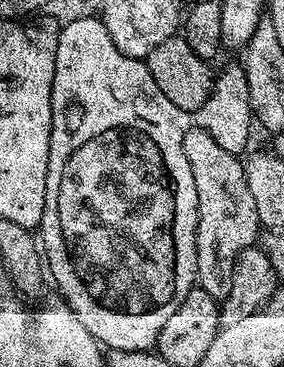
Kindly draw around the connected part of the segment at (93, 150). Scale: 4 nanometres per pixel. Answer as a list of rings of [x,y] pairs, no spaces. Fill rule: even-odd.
[[[99,17],[72,19],[64,28],[59,28],[56,36],[56,60],[52,82],[52,128],[46,169],[46,193],[38,235],[42,240],[42,255],[46,260],[47,274],[51,282],[53,279],[60,286],[60,291],[64,294],[63,302],[78,317],[78,321],[86,325],[86,329],[96,338],[97,343],[113,351],[152,351],[156,345],[156,338],[162,333],[162,325],[166,325],[170,313],[178,309],[178,305],[194,285],[184,283],[184,279],[180,279],[180,271],[176,271],[176,279],[172,279],[172,195],[168,195],[168,187],[194,187],[194,173],[190,173],[190,161],[186,161],[184,153],[184,134],[192,130],[194,126],[192,119],[196,119],[197,124],[206,124],[210,137],[214,137],[214,141],[218,141],[222,149],[240,153],[240,150],[248,143],[248,134],[252,131],[254,116],[248,100],[247,79],[239,66],[232,67],[229,71],[222,72],[221,75],[219,72],[215,76],[214,90],[208,97],[206,110],[201,109],[193,115],[193,112],[178,109],[174,101],[162,97],[162,89],[154,85],[154,77],[150,77],[147,62],[134,57],[126,57],[126,53],[122,53],[118,45],[110,41],[110,33],[106,33],[103,19]]]

